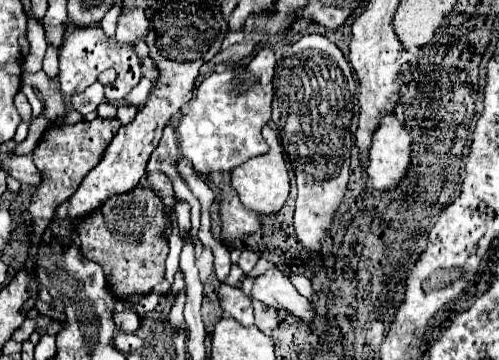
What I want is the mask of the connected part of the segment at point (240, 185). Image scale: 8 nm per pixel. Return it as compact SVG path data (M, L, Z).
M270 126L262 128L262 136L268 142L270 150L262 156L250 158L248 162L236 166L230 174L232 174L232 186L238 192L240 202L248 208L254 210L258 214L274 214L278 212L290 192L290 178L288 178L288 170L286 170L286 160L284 160L284 152L282 152L282 144L278 140L278 136L274 134L274 130Z

